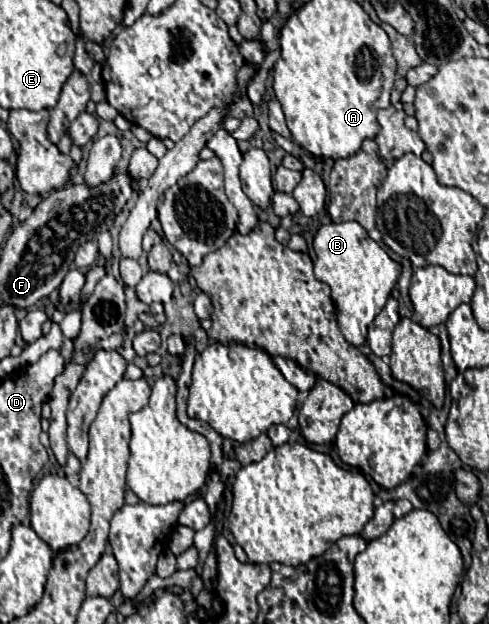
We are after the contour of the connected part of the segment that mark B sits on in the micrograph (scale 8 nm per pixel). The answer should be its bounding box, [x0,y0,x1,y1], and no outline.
[314,222,400,346]

